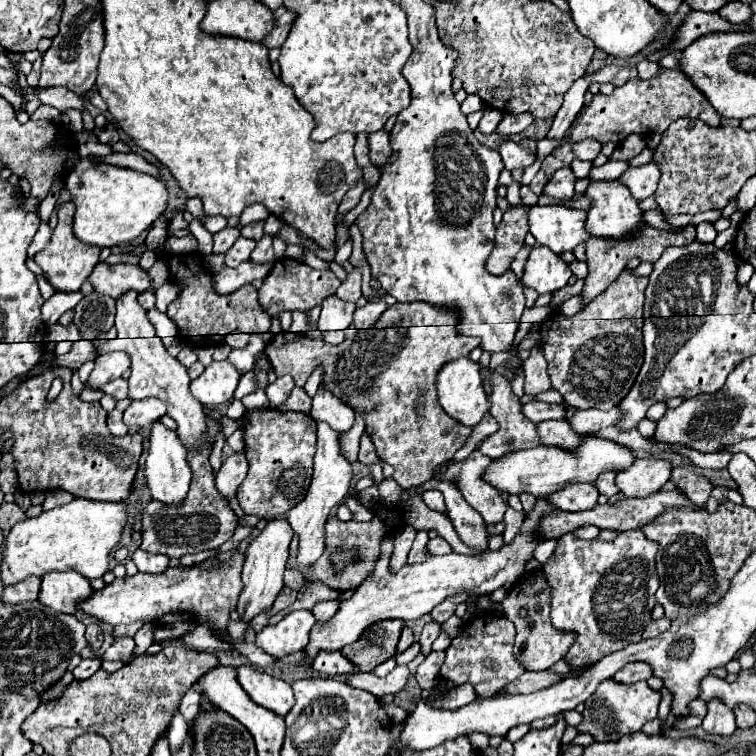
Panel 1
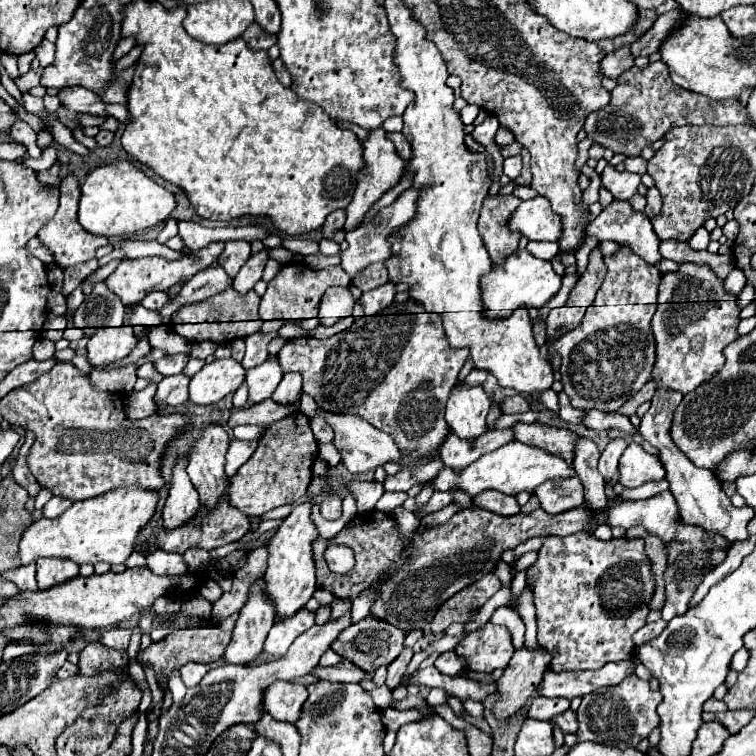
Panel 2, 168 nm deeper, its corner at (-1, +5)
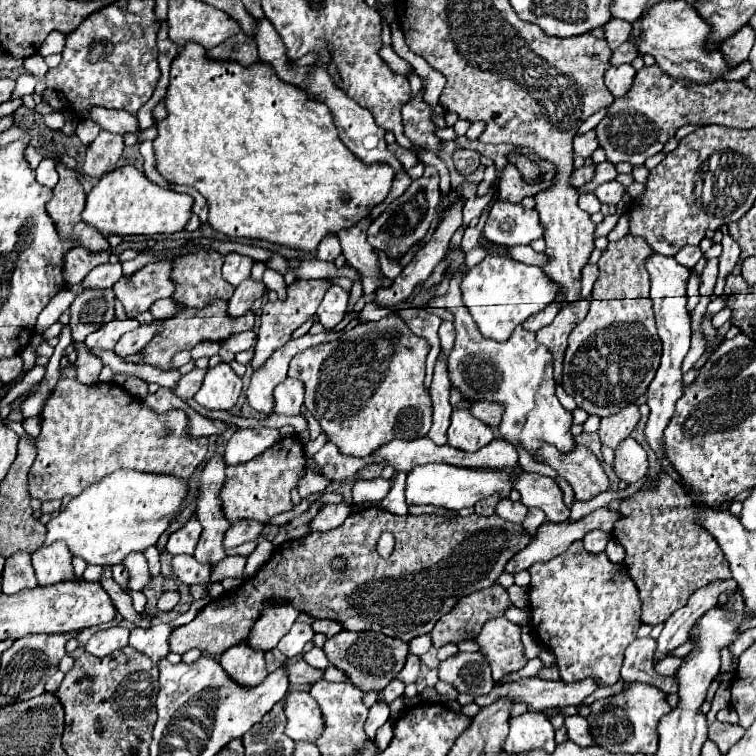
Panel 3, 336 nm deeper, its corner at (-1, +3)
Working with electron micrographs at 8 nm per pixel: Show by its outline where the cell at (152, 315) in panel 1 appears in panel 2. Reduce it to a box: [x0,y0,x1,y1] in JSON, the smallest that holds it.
[129,305,163,325]

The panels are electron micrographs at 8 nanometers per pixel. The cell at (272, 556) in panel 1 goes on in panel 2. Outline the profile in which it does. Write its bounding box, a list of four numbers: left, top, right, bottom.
[225,579,275,665]

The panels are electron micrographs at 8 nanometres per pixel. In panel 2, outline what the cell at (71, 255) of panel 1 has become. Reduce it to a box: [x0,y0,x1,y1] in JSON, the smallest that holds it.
[39,175,109,269]

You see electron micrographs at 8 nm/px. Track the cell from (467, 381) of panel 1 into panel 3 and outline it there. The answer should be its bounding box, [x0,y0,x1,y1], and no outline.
[447,407,493,451]

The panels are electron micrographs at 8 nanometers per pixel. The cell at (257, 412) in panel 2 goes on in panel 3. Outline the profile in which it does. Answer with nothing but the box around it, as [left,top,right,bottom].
[187,409,229,437]

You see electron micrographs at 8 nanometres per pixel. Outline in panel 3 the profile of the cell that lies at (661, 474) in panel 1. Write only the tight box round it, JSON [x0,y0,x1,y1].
[615,439,649,483]

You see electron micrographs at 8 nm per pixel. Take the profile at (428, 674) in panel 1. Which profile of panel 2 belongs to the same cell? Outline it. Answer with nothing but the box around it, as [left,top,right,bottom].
[435,651,469,677]

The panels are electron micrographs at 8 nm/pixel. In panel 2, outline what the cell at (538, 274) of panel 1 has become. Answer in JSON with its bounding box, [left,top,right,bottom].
[479,249,561,311]

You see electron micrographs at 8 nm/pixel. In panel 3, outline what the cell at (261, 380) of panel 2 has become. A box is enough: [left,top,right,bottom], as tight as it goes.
[247,331,339,415]

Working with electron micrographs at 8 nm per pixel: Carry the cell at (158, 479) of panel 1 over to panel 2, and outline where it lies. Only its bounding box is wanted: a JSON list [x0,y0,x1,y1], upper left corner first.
[163,459,199,531]

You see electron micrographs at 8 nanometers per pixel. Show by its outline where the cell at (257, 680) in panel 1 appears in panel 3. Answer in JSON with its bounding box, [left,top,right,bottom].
[281,691,323,741]

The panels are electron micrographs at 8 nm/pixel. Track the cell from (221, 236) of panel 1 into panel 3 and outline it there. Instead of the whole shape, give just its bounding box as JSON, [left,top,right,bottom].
[113,261,175,317]

